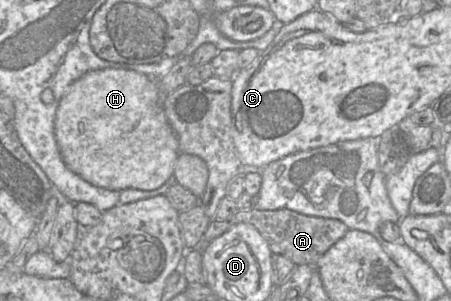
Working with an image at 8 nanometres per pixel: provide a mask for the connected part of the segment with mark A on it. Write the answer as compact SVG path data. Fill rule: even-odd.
M289 209L238 211L226 220L212 220L205 232L204 242L209 244L229 229L240 223L253 225L267 241L273 254L282 255L296 266L308 265L316 268L323 255L341 238L348 227L338 219L306 216Z

